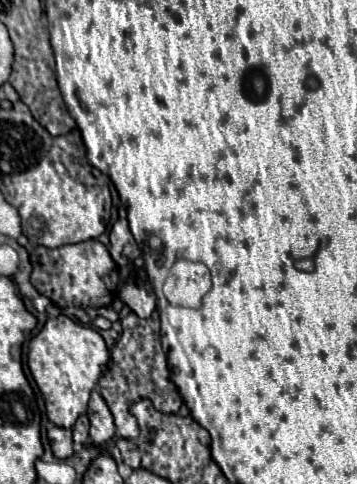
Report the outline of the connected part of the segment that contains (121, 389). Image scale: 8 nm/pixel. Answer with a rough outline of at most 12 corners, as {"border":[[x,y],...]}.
{"border":[[157,314],[121,320],[99,380],[117,436],[137,440],[129,408],[183,404],[159,342]]}

